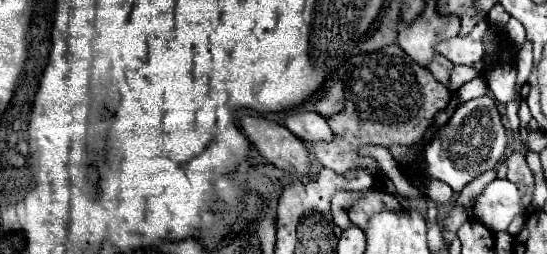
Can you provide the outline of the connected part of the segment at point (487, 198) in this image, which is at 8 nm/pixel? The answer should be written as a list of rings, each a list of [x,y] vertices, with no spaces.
[[[495,178],[477,198],[473,214],[491,230],[507,230],[511,220],[523,212],[521,194],[523,186]]]

